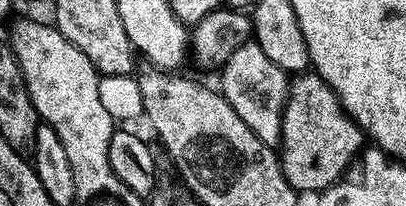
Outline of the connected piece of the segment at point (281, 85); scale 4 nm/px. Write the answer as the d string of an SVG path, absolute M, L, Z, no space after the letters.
M253 39L247 41L219 70L220 85L219 92L223 93L226 103L238 111L238 119L262 139L262 143L273 147L279 146L280 136L283 133L282 121L284 108L288 102L288 87L290 84L289 74L284 72L278 63L273 63L262 51L262 47Z

